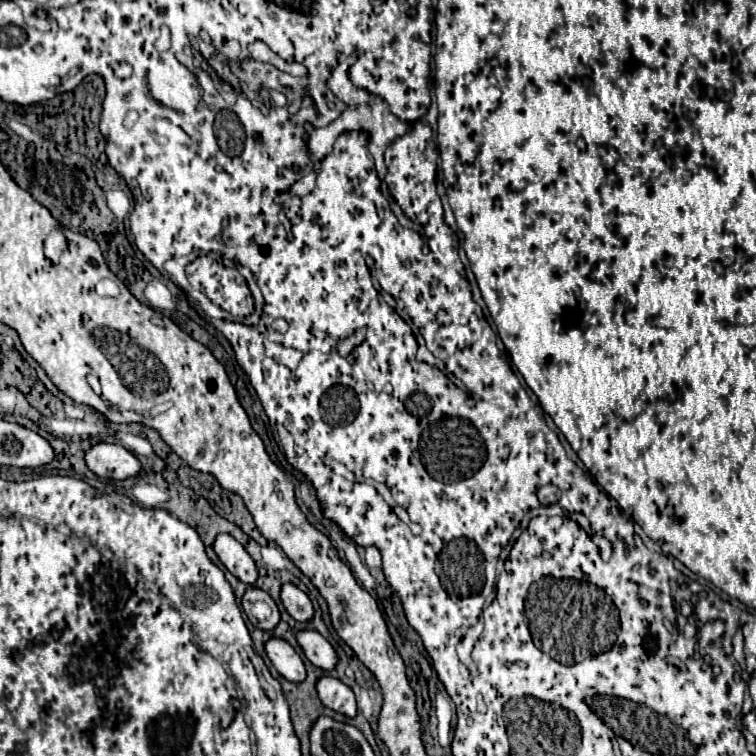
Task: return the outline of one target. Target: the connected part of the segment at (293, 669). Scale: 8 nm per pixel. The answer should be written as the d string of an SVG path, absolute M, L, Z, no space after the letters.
M270 637L264 643L264 649L266 649L268 659L272 661L272 665L276 667L276 671L282 677L286 677L288 681L294 681L294 683L306 679L306 669L304 669L304 663L302 663L300 655L284 639Z

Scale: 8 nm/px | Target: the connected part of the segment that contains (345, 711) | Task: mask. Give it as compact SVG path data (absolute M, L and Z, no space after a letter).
M322 675L316 681L316 693L320 701L330 707L336 713L342 713L346 717L356 715L356 699L348 685L344 685L340 679L334 679L330 675Z

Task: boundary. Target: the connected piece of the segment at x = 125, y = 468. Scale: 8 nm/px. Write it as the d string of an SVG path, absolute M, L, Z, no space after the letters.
M96 443L84 453L84 461L92 473L106 479L128 479L140 471L140 461L122 445Z

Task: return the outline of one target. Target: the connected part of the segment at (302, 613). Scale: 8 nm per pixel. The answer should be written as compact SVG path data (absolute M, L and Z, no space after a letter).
M284 583L280 587L280 599L282 599L282 605L290 613L292 619L296 619L300 623L306 623L312 619L314 607L312 607L308 595L304 591L300 591L296 585Z

